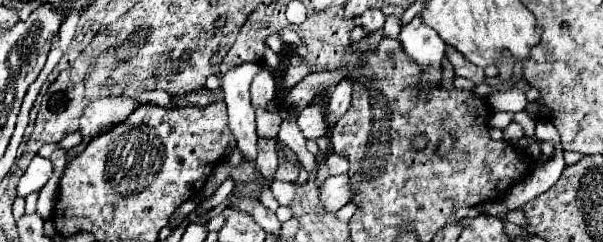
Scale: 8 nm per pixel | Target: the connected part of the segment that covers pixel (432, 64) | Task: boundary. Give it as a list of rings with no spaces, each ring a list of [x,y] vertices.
[[[414,17],[408,25],[402,27],[400,43],[404,53],[422,67],[418,91],[422,97],[428,97],[434,89],[442,85],[442,59],[446,43],[434,29],[424,27],[418,17]]]

